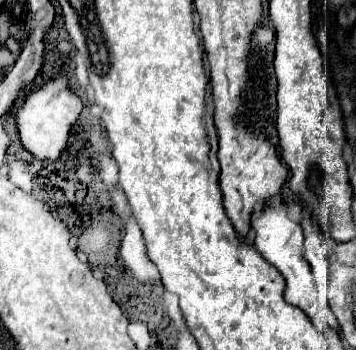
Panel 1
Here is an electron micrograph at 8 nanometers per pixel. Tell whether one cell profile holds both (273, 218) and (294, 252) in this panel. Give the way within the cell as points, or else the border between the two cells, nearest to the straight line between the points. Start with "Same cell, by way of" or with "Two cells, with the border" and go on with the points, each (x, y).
Same cell, by way of (281, 253)

